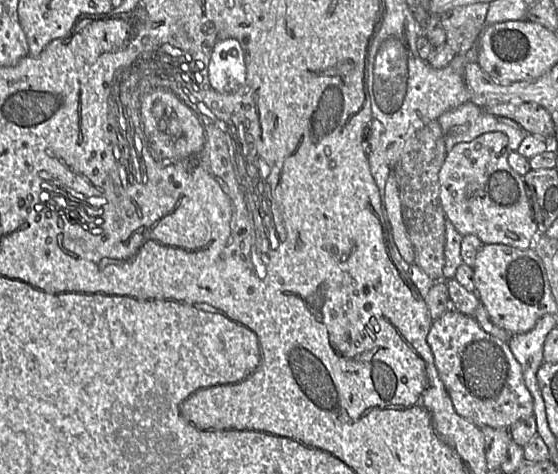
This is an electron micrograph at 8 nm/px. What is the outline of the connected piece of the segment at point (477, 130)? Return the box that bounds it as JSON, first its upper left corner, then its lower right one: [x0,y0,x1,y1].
[438,101,526,153]

